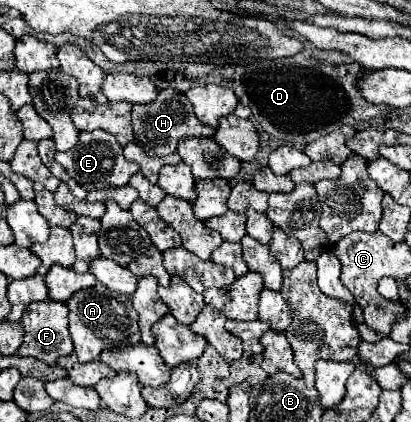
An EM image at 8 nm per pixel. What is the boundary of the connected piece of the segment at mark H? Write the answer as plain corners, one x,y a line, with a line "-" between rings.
172,87
162,89
158,93
156,101
152,101
152,103
134,105
132,107
132,125
134,125
136,143
142,145
142,149
146,149
146,153
158,155
158,157
176,153
178,141
182,137
212,137
214,135
214,129
210,125
204,125
196,119
186,95
174,91

